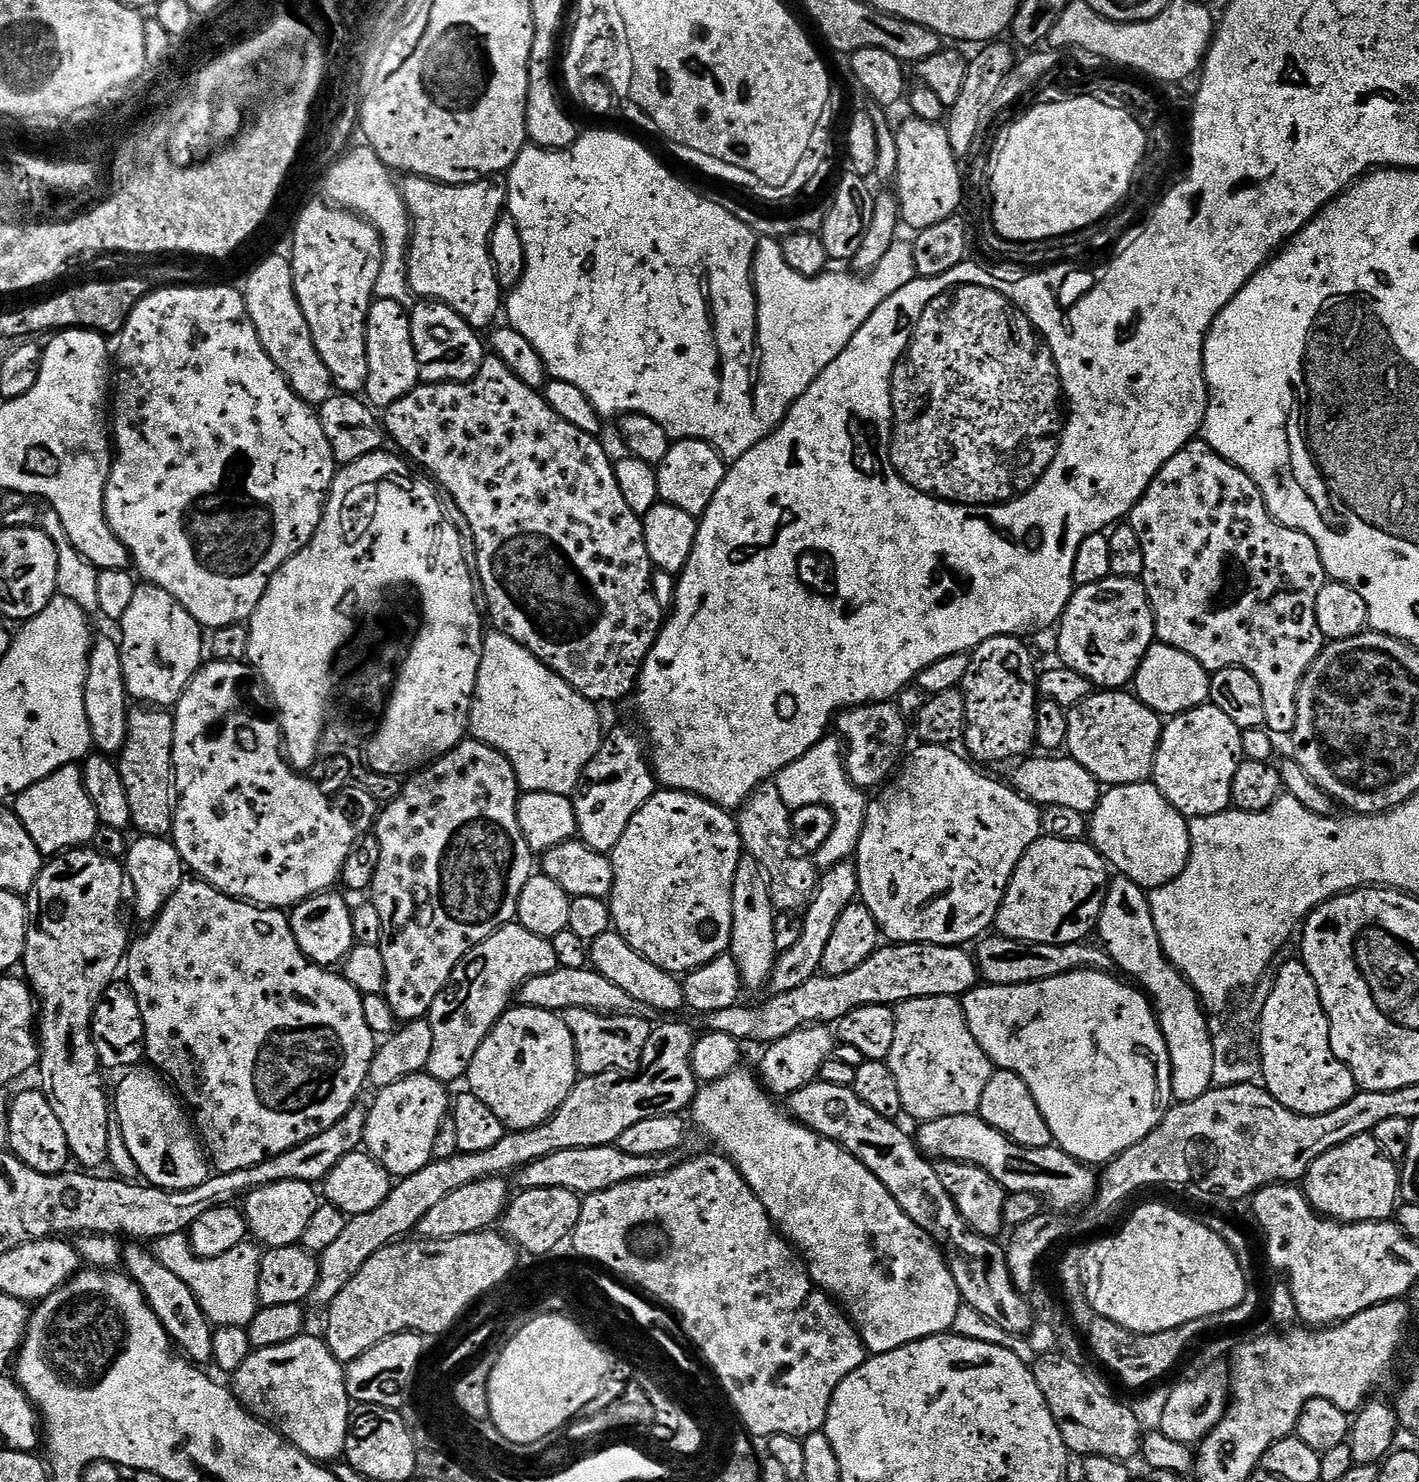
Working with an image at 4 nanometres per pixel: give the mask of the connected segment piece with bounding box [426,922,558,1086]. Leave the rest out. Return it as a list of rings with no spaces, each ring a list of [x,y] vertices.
[[[519,922],[504,924],[490,938],[486,938],[478,946],[474,946],[458,962],[449,978],[447,986],[434,998],[432,1008],[427,1019],[430,1030],[434,1030],[434,1047],[430,1054],[430,1062],[426,1069],[428,1075],[436,1080],[441,1080],[446,1086],[451,1085],[451,1080],[463,1081],[468,1074],[470,1062],[474,1062],[474,1054],[478,1054],[478,1046],[492,1033],[492,1028],[500,1021],[502,1007],[500,1000],[508,1000],[517,995],[523,984],[538,974],[550,974],[558,967],[554,958],[554,946],[547,936],[530,934]]]

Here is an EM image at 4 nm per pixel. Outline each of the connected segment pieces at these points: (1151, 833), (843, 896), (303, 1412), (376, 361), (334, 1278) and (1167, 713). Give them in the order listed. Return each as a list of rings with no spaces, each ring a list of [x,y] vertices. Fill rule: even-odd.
[[[1155,783],[1117,784],[1109,787],[1101,795],[1098,806],[1090,813],[1090,820],[1092,820],[1092,837],[1090,837],[1092,847],[1099,850],[1100,855],[1119,875],[1130,878],[1130,882],[1138,882],[1138,886],[1142,889],[1161,888],[1174,878],[1178,878],[1190,858],[1192,839],[1188,829],[1189,817],[1182,815],[1156,789]]]
[[[855,863],[836,864],[833,868],[826,869],[825,872],[823,869],[816,885],[816,892],[812,895],[812,900],[803,913],[798,942],[794,942],[790,950],[777,955],[776,964],[772,968],[767,983],[767,987],[772,988],[773,993],[795,990],[798,986],[802,986],[802,982],[810,982],[810,978],[818,975],[822,964],[822,953],[826,950],[826,942],[830,940],[830,933],[834,930],[834,925],[838,922],[842,910],[846,910],[846,906],[853,904],[859,891]]]
[[[302,1334],[290,1342],[278,1346],[258,1348],[242,1362],[242,1366],[231,1377],[231,1391],[237,1400],[265,1424],[276,1429],[288,1443],[294,1445],[303,1456],[317,1462],[336,1462],[344,1455],[348,1422],[352,1418],[353,1403],[346,1390],[345,1365],[329,1350],[327,1343],[316,1336]]]
[[[377,299],[368,314],[367,342],[368,380],[363,391],[366,393],[367,403],[373,409],[385,410],[421,383],[420,363],[412,341],[409,309],[404,309],[396,300]]]
[[[657,1023],[646,1042],[646,1050],[642,1050],[640,1062],[634,1070],[627,1074],[621,1074],[619,1071],[603,1072],[597,1076],[585,1076],[577,1079],[566,1102],[562,1102],[562,1106],[545,1124],[539,1124],[521,1132],[509,1131],[502,1138],[502,1142],[497,1142],[491,1150],[478,1150],[478,1154],[457,1152],[454,1158],[433,1160],[422,1170],[397,1179],[393,1183],[386,1202],[382,1202],[382,1206],[370,1210],[370,1214],[348,1217],[346,1230],[342,1230],[342,1235],[332,1245],[326,1246],[324,1252],[319,1253],[320,1269],[310,1297],[311,1303],[321,1304],[321,1306],[332,1304],[334,1298],[338,1298],[338,1294],[342,1294],[342,1286],[346,1286],[346,1282],[350,1282],[350,1278],[354,1278],[354,1274],[358,1274],[358,1270],[378,1250],[382,1250],[387,1244],[394,1244],[397,1240],[407,1237],[411,1233],[408,1231],[411,1228],[413,1231],[419,1225],[420,1220],[426,1218],[428,1211],[437,1202],[442,1202],[442,1198],[446,1198],[446,1194],[454,1194],[454,1190],[468,1186],[470,1182],[478,1182],[491,1176],[505,1177],[507,1174],[515,1173],[522,1166],[526,1166],[546,1154],[554,1154],[558,1150],[574,1150],[582,1146],[615,1145],[622,1130],[628,1130],[630,1126],[634,1126],[634,1122],[643,1122],[645,1118],[654,1118],[655,1116],[675,1116],[683,1113],[683,1108],[685,1111],[698,1096],[698,1092],[696,1092],[698,1081],[692,1069],[692,1047],[696,1042],[697,1037],[692,1036],[691,1030],[684,1024],[659,1025]]]
[[[1153,642],[1136,672],[1134,695],[1152,712],[1164,718],[1177,716],[1199,704],[1209,703],[1210,674],[1190,654],[1169,644]]]

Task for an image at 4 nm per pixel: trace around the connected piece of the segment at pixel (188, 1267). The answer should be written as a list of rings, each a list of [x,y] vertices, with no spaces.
[[[179,1232],[155,1241],[154,1255],[158,1262],[162,1262],[162,1266],[166,1266],[166,1270],[178,1274],[178,1278],[190,1286],[194,1298],[198,1298],[202,1310],[213,1325],[247,1328],[262,1306],[258,1298],[262,1252],[255,1243],[245,1242],[234,1246],[234,1250],[226,1250],[226,1254],[218,1254],[218,1258],[204,1260],[194,1254],[187,1235]]]

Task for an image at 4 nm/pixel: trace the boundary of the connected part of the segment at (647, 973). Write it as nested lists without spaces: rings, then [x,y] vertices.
[[[613,930],[601,934],[590,942],[590,964],[595,972],[602,974],[602,978],[610,978],[614,986],[626,990],[630,998],[634,998],[637,1005],[653,1008],[656,1012],[676,1012],[685,1007],[684,985],[679,975],[662,970],[654,966],[642,954],[637,952],[620,937],[619,932]]]

